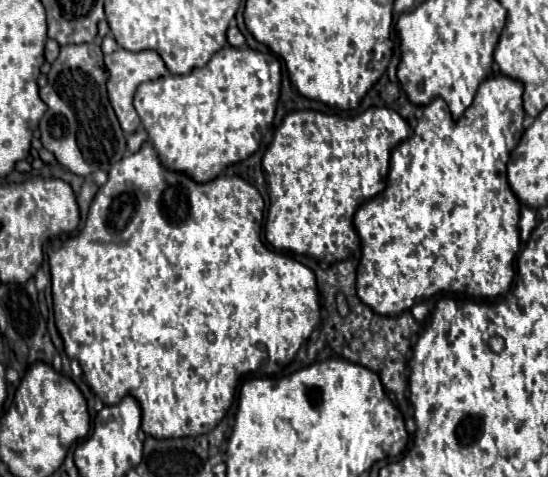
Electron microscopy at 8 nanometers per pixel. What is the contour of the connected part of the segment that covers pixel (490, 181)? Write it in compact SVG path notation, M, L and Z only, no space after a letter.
M488 77L478 87L474 103L456 123L452 121L444 99L438 97L424 107L412 137L392 151L388 187L354 213L354 227L362 247L356 295L374 313L396 317L412 305L446 291L486 299L510 291L514 257L520 247L520 203L508 189L506 163L510 151L506 139L520 139L524 133L522 93L522 83L510 77Z

